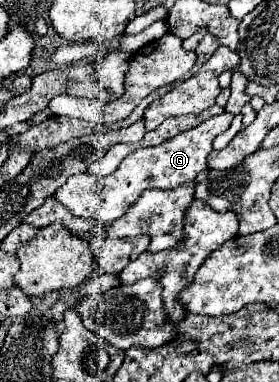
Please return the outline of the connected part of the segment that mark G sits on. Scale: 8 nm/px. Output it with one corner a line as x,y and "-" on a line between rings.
221,113
217,117
211,117
197,125
195,129
189,129
175,139
169,139
157,147
147,147
147,149
137,149
135,153
127,155
119,169
107,177
97,177
91,173
81,173
73,175
67,179
63,187
57,189
55,197
61,201
73,215
85,217
85,219
95,219
101,223
111,223
119,219
139,197
147,187
161,187
161,189
175,189
181,183
197,179
205,169
207,169
207,155
213,151
211,143
213,139
227,131
233,121
231,113

